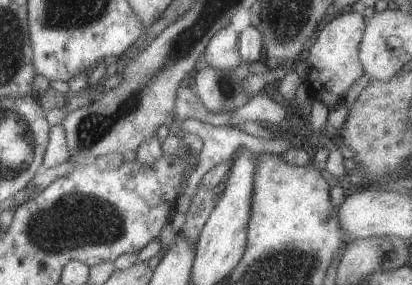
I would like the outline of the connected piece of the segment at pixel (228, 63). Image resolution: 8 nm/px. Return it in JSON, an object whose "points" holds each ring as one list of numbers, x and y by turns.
{"points":[[231,25,217,31,206,49,203,64,215,69,223,69,223,71,233,71,243,66,239,40,240,34]]}

